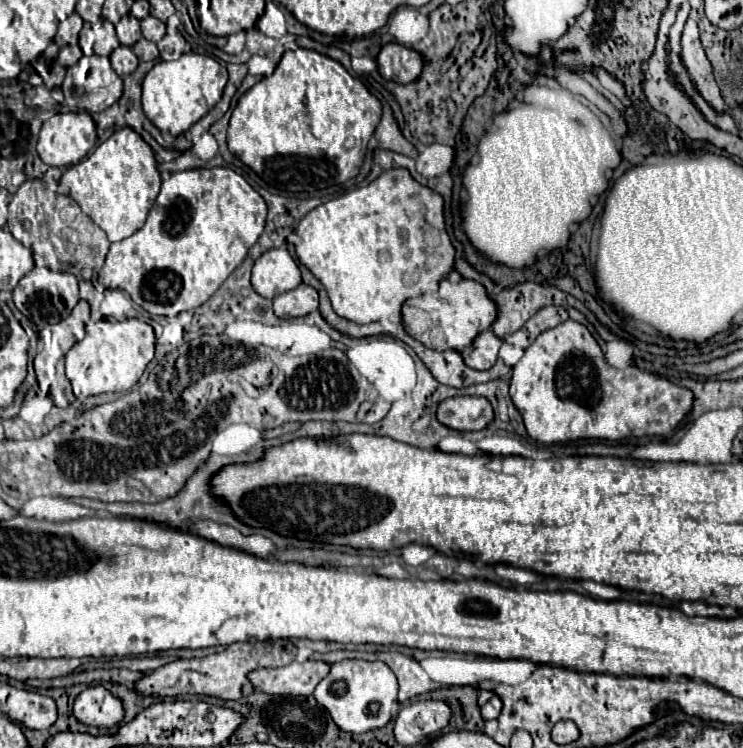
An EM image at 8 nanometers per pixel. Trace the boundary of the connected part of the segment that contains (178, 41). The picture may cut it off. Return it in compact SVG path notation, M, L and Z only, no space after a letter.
M175 14L166 21L166 34L157 42L161 60L177 60L181 54L191 50L190 44L179 33L179 25L180 19Z

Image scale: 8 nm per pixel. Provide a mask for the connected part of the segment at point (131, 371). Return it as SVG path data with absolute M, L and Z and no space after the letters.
M129 318L123 322L89 322L87 334L81 342L77 342L65 356L67 378L73 384L73 392L77 396L91 396L103 392L127 392L135 386L145 370L145 366L153 360L155 352L155 332L149 324Z

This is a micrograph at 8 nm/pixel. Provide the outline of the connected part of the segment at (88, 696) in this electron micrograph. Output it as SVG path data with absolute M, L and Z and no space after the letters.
M89 686L77 696L73 714L83 724L111 728L123 720L123 706L103 686Z

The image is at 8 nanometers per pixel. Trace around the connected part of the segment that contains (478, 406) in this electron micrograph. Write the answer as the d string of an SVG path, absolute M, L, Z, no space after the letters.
M457 396L439 402L437 420L459 432L483 430L493 420L493 408L487 398L481 396Z

